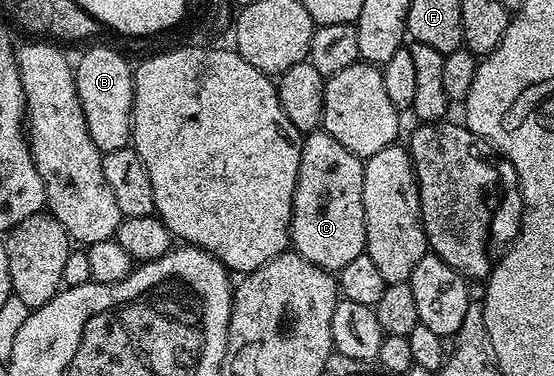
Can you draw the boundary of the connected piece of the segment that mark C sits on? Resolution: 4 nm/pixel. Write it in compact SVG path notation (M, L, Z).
M318 129L308 132L301 143L301 160L293 194L293 216L289 222L291 247L296 254L336 273L365 250L363 173L365 164L335 137Z

